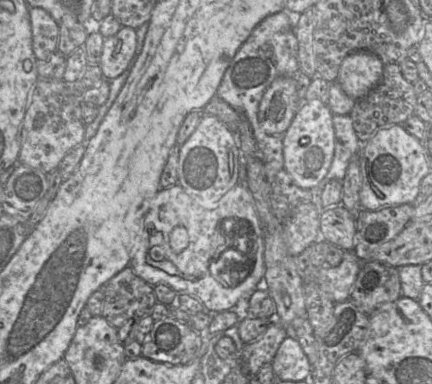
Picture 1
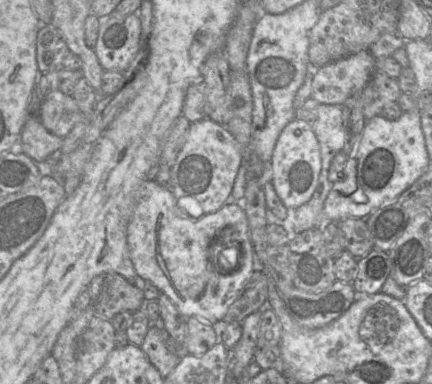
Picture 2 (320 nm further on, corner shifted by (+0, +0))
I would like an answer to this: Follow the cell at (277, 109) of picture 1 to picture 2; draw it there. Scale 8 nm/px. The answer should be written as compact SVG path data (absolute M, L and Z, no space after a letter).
M204 118L190 124L186 140L170 169L170 179L174 204L181 197L193 197L201 205L204 214L219 210L231 194L233 184L240 166L244 162L244 149L231 132L210 118Z

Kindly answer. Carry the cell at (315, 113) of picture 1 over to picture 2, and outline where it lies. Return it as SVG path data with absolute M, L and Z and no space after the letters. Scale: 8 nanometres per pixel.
M294 118L280 133L271 157L271 183L288 210L295 210L310 200L321 171L320 145L313 127Z

